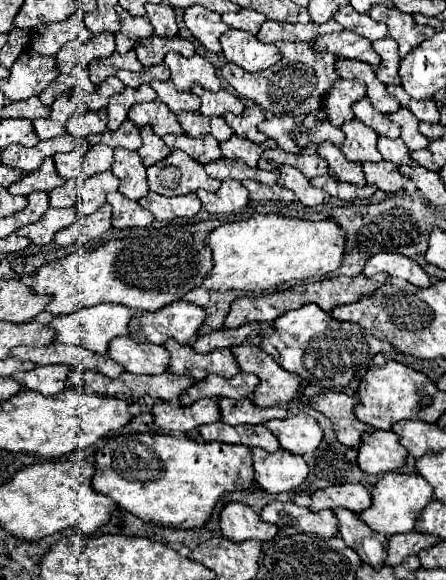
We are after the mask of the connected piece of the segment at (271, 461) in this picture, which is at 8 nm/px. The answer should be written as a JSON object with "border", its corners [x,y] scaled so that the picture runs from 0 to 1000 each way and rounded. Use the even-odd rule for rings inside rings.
{"border":[[[570,771],[570,826],[601,850],[637,850],[673,840],[691,822],[691,802],[677,784],[641,781],[641,774],[601,781]]]}

